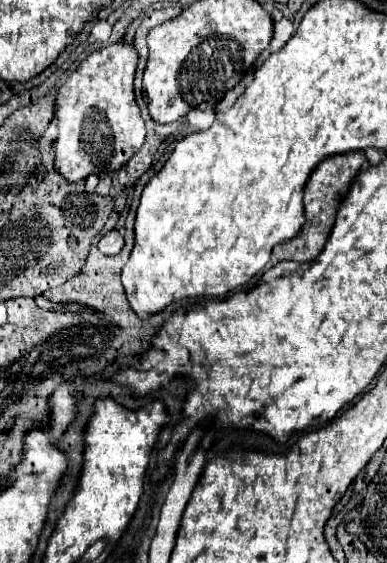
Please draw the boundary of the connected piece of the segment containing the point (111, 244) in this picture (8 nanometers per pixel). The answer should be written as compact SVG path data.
M117 230L107 232L107 234L99 240L99 250L101 250L103 254L107 254L107 256L117 254L121 248L123 248L123 236L121 236Z

